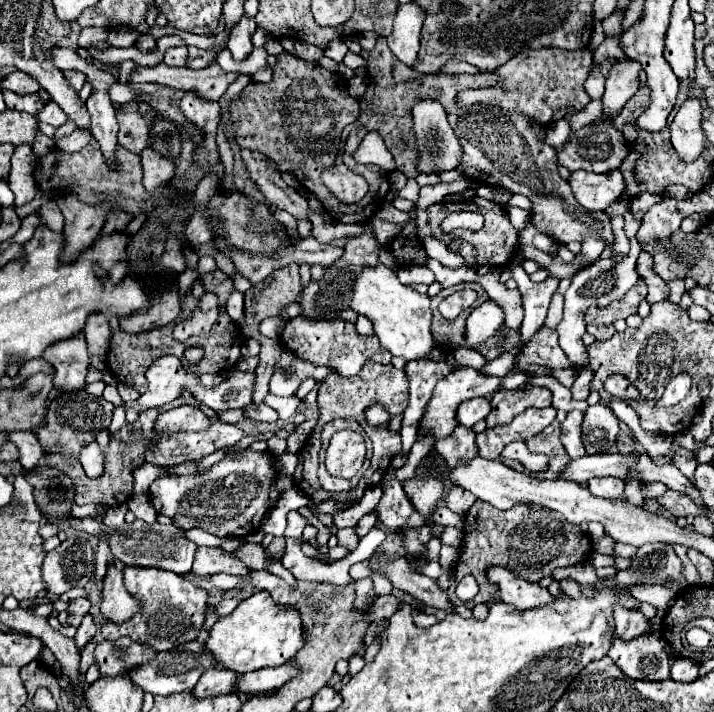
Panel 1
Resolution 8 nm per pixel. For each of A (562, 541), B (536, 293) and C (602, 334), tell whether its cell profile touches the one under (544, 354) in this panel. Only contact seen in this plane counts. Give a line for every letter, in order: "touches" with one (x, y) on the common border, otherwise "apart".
A: apart
B: touches (529, 340)
C: apart

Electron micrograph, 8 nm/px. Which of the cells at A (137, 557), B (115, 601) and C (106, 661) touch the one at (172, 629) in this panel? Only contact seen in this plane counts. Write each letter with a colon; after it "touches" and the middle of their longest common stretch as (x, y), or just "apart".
A: touches (154, 567)
B: touches (128, 594)
C: touches (134, 640)

